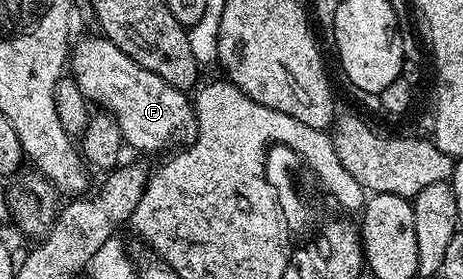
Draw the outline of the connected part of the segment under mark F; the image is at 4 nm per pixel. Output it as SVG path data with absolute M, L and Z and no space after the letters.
M96 37L81 38L78 42L76 39L71 46L71 77L86 99L102 102L121 130L122 139L137 150L161 150L173 137L188 143L194 137L197 119L186 91L176 90L155 72L135 64L109 38Z

